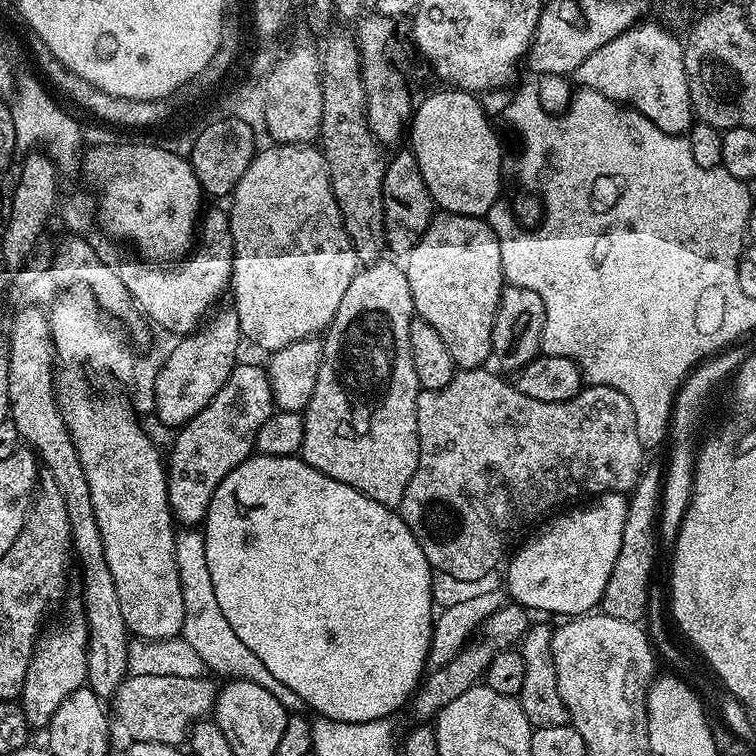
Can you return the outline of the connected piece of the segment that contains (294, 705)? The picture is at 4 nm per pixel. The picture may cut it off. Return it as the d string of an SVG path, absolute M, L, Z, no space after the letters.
M186 528L177 533L175 561L178 562L179 581L182 582L183 596L183 630L181 637L201 655L205 667L224 675L224 678L248 680L262 686L274 695L289 715L299 715L305 711L304 700L290 686L278 682L266 666L262 666L258 654L243 645L238 634L230 627L225 614L219 609L218 598L214 597L214 586L210 579L210 570L206 563L205 540L203 533L194 528Z

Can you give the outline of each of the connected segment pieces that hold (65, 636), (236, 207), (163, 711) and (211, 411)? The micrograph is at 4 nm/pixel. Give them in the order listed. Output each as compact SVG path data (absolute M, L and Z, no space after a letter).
M76 614L57 632L47 632L36 641L18 700L33 729L43 729L48 725L54 710L58 710L58 706L62 706L64 699L74 694L74 690L85 687L88 678L88 624L83 615Z
M273 143L272 148L261 147L255 158L250 162L246 174L242 174L242 182L238 182L235 192L230 197L230 215L232 218L232 237L234 238L234 258L232 259L232 282L230 285L230 296L233 296L234 307L238 314L240 323L240 334L245 341L257 344L265 348L265 353L277 352L282 346L290 346L292 342L307 340L323 333L331 324L338 302L342 302L342 294L346 294L346 286L356 277L358 261L351 238L348 237L344 228L343 216L339 212L335 196L331 190L331 180L328 177L326 158L319 147L312 144L277 144Z
M128 675L112 697L116 718L133 743L152 741L177 747L187 739L192 726L215 707L217 685L203 676L198 679L170 675Z
M237 363L226 386L214 394L210 403L188 424L175 433L171 441L172 457L167 457L168 504L172 515L184 526L200 526L208 514L214 490L234 470L253 455L256 432L269 423L274 411L272 387L268 373L256 364Z

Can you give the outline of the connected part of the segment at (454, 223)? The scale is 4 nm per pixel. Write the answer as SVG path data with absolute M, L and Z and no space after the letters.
M453 212L433 215L426 234L422 234L420 241L407 252L406 260L415 315L438 330L438 338L446 342L457 369L485 367L492 356L494 314L498 308L500 293L506 287L500 243L487 219L459 216Z

